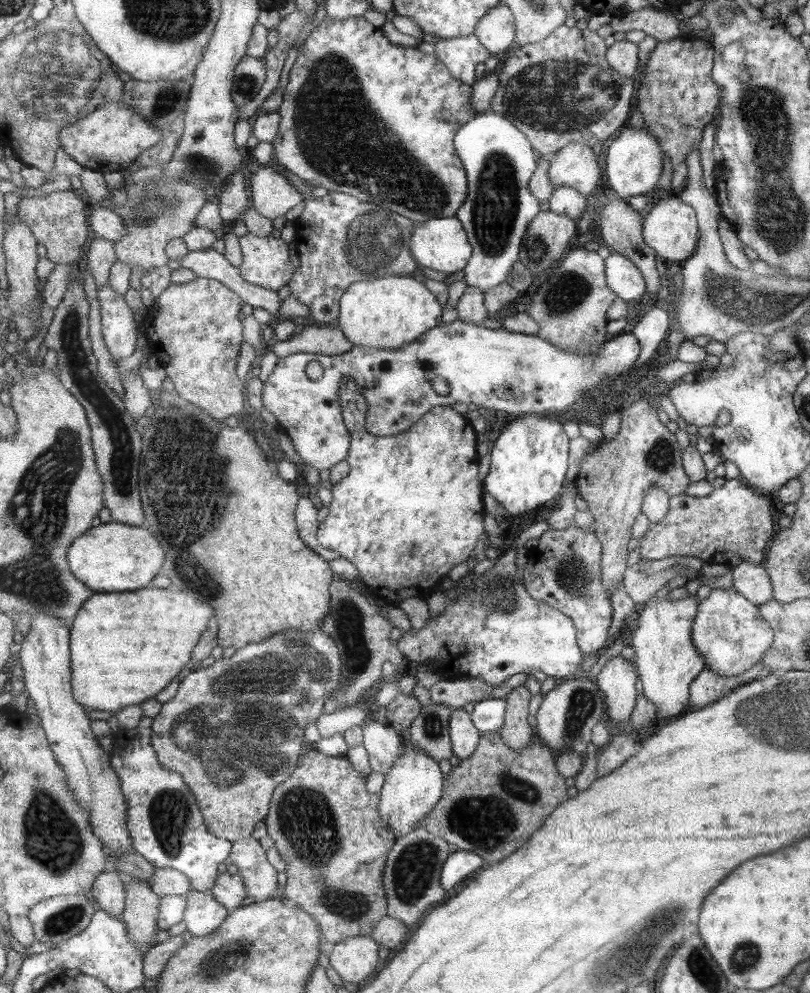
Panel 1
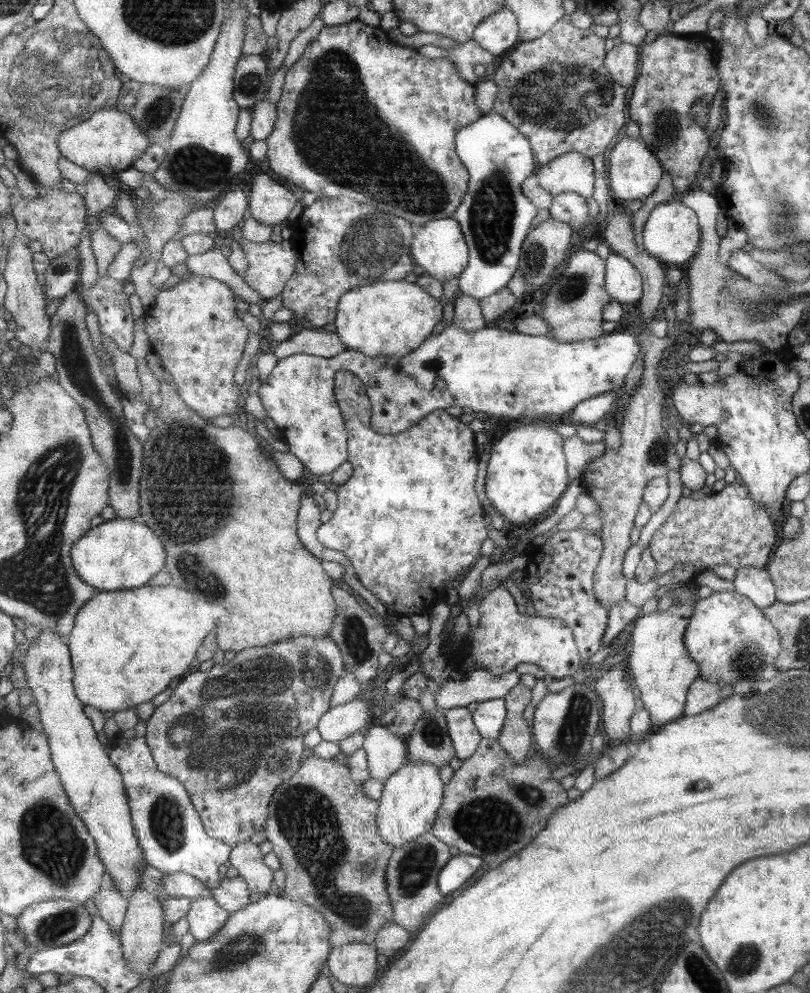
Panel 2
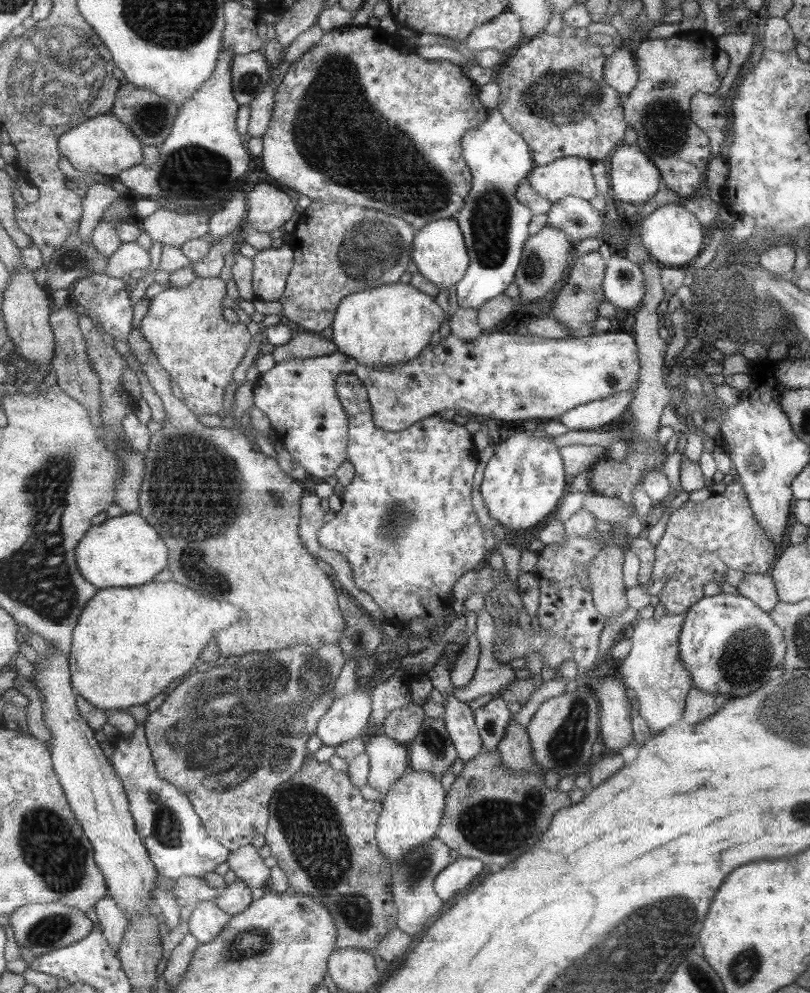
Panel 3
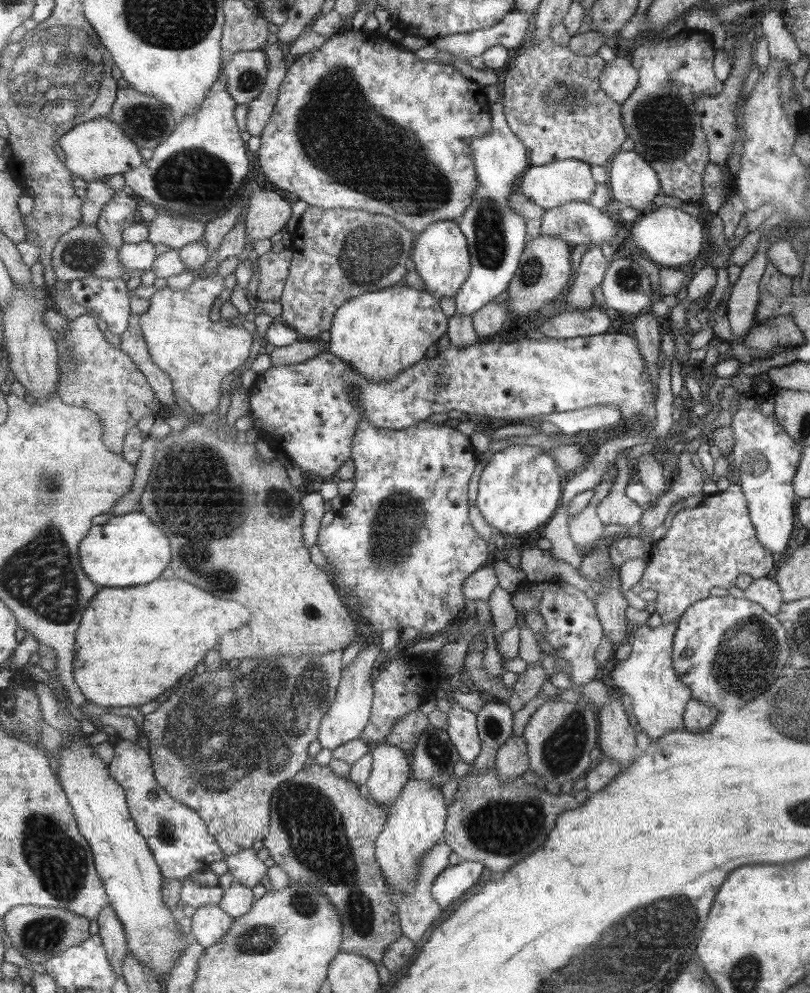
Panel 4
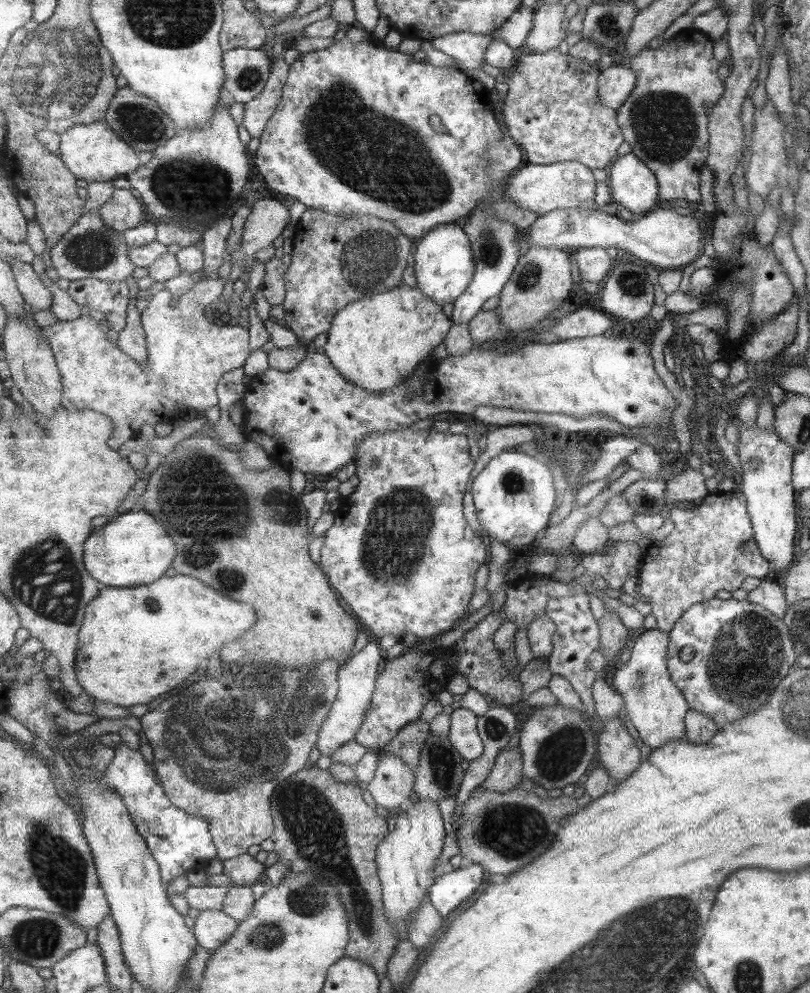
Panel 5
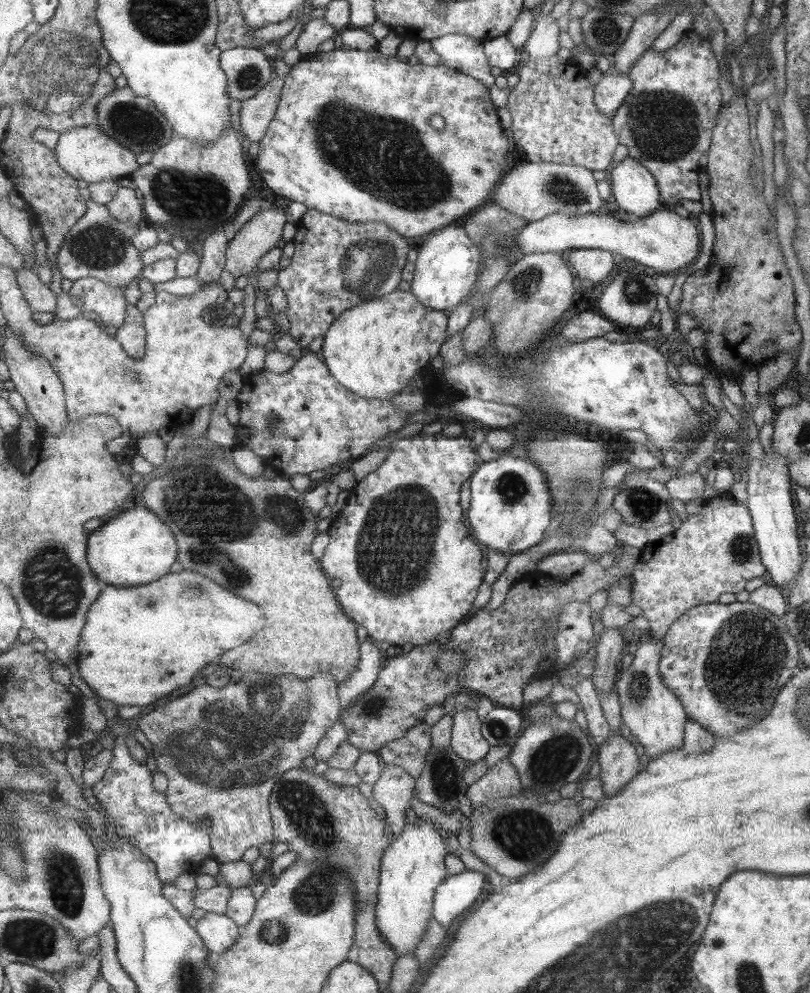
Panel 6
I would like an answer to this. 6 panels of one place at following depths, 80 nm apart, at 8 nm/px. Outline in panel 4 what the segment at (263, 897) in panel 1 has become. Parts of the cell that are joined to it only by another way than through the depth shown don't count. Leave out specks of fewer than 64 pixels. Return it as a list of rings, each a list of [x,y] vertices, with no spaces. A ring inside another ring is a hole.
[[[251,848],[228,856],[224,861],[228,865],[228,872],[234,877],[234,882],[249,888],[262,884],[269,870],[269,866],[263,860],[259,860],[257,852]]]

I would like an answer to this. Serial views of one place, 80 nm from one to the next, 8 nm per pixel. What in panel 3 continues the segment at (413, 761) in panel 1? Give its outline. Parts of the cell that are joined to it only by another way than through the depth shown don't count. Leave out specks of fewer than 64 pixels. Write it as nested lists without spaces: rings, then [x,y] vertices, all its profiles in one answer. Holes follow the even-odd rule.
[[[411,769],[393,784],[389,795],[382,798],[384,809],[377,831],[380,851],[389,856],[391,866],[399,863],[410,850],[415,850],[438,836],[446,813],[446,797],[443,784],[432,772]]]

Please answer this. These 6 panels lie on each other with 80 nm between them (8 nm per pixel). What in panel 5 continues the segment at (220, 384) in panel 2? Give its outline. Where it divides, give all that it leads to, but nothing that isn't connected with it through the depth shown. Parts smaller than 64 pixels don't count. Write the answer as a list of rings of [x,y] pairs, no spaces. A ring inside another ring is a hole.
[[[198,277],[193,291],[175,297],[169,290],[162,290],[150,296],[150,300],[141,312],[143,330],[148,335],[148,363],[143,366],[120,349],[118,341],[111,342],[105,334],[105,326],[98,320],[84,316],[73,322],[59,321],[53,327],[43,327],[40,336],[52,345],[62,380],[64,381],[63,406],[71,412],[94,410],[110,416],[116,424],[116,430],[109,440],[110,447],[121,448],[129,438],[137,438],[146,425],[173,422],[173,416],[179,417],[179,410],[192,408],[198,412],[219,405],[217,392],[219,381],[224,374],[245,366],[252,351],[249,348],[249,330],[247,328],[219,328],[217,322],[209,322],[205,316],[209,304],[217,302],[225,294],[225,280],[221,278]]]

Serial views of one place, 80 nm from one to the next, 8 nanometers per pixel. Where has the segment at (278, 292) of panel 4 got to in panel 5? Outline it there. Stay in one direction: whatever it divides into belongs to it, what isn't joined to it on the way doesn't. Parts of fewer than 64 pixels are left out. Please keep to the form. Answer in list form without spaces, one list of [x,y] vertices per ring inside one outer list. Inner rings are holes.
[[[292,254],[267,261],[266,275],[259,287],[267,302],[272,306],[282,306],[286,299],[286,274],[290,269]]]

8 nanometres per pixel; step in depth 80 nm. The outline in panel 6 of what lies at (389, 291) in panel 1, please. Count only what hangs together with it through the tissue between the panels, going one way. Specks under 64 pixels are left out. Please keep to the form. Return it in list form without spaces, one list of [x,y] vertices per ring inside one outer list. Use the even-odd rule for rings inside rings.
[[[397,290],[377,300],[359,304],[345,311],[324,336],[320,355],[339,384],[361,398],[393,398],[411,386],[413,378],[430,366],[431,360],[440,355],[442,346],[448,340],[449,317],[443,312],[425,307],[412,291]]]

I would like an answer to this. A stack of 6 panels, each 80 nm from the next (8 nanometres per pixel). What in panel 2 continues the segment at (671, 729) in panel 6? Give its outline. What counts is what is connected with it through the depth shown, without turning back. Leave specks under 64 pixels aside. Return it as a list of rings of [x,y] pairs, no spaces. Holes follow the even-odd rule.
[[[684,598],[665,611],[640,614],[631,633],[631,650],[625,658],[626,668],[633,686],[639,691],[642,708],[647,710],[652,731],[661,729],[684,714],[683,702],[687,688],[699,676],[698,666],[688,657],[684,647],[684,630],[692,615],[693,604],[684,604]]]

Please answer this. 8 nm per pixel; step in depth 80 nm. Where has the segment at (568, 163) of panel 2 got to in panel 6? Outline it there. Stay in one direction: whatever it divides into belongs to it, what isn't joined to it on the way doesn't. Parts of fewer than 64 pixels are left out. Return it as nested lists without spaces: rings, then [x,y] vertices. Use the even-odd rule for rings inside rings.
[[[521,160],[511,165],[490,202],[501,205],[501,208],[524,218],[529,223],[557,213],[583,216],[595,213],[601,206],[592,170],[576,164],[559,164],[553,161],[534,163]]]

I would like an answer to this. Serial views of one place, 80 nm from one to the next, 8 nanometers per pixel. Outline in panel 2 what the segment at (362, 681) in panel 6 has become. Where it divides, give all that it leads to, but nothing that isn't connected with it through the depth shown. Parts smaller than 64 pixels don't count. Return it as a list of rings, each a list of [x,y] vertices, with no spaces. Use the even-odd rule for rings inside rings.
[[[361,697],[329,709],[320,720],[318,732],[322,739],[341,743],[357,732],[365,732],[374,722],[369,704]]]

